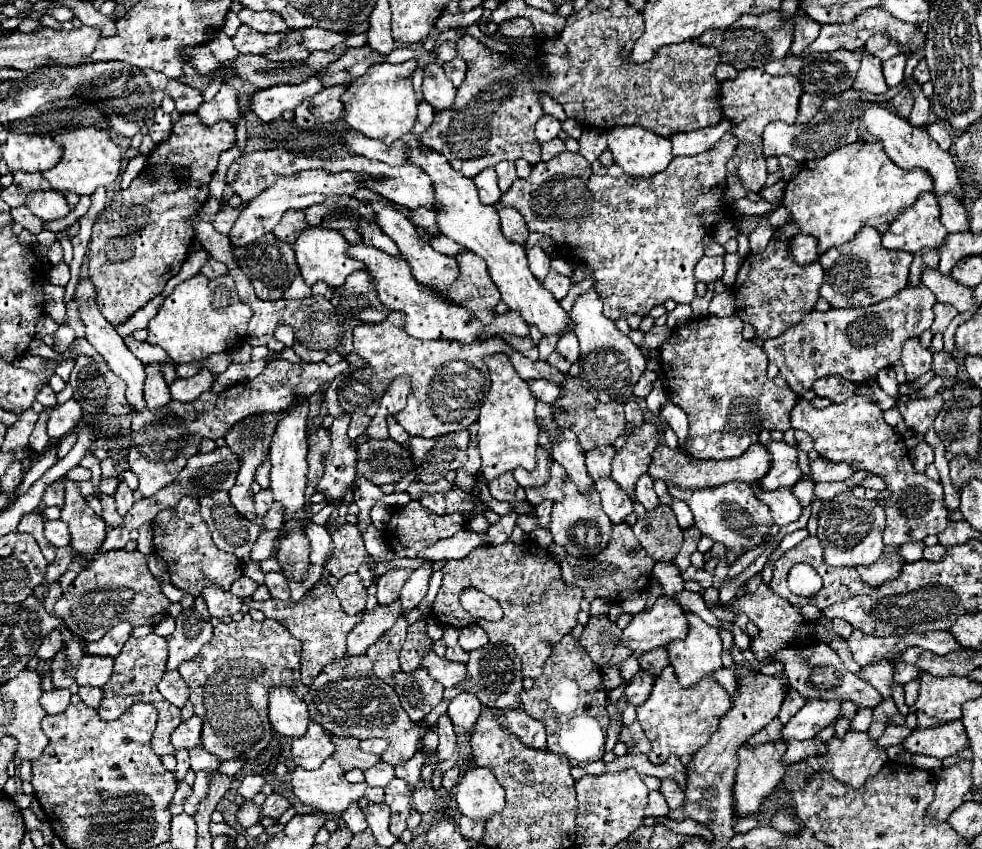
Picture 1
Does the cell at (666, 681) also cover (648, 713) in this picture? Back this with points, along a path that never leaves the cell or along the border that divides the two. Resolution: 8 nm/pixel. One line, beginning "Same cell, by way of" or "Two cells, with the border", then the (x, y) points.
Same cell, by way of (645, 712)

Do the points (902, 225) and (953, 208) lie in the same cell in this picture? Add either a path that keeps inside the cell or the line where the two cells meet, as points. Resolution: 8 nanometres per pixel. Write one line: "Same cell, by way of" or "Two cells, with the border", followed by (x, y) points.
Two cells, with the border (937, 196), (937, 200), (940, 204), (941, 209), (941, 222), (949, 234)

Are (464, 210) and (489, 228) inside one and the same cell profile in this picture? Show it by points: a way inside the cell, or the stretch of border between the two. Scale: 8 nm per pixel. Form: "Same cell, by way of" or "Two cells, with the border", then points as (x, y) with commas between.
Same cell, by way of (479, 223)

